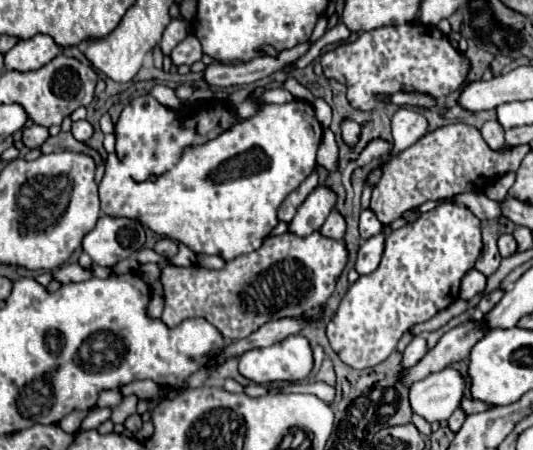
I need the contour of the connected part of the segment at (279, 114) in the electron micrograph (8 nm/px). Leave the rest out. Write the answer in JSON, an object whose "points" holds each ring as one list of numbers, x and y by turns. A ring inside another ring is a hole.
{"points":[[293,100,289,104,267,104,261,112,231,126,217,138,183,150,175,168,159,174,155,180,135,182,123,172,119,156,111,152,105,162,105,176,99,184,101,210,111,218,137,220,155,234,185,244,195,254,215,254,223,260,233,260,257,250,269,238,271,230,279,224,277,210,281,202,313,172,321,138,323,126,315,118,313,108,301,100]]}

